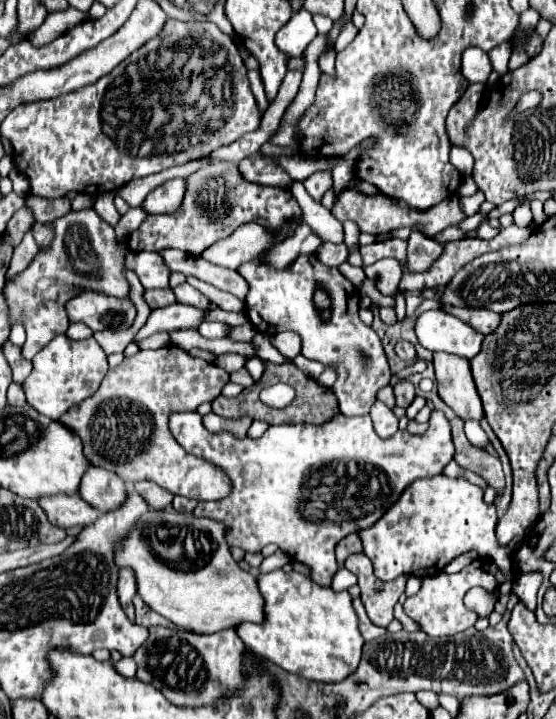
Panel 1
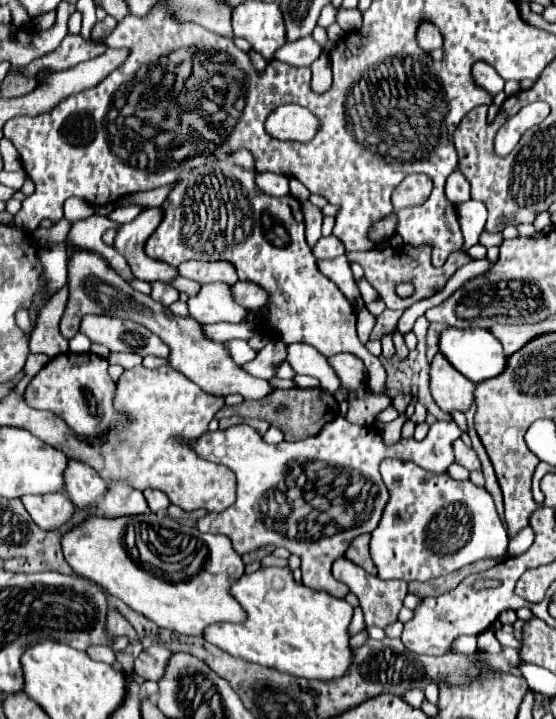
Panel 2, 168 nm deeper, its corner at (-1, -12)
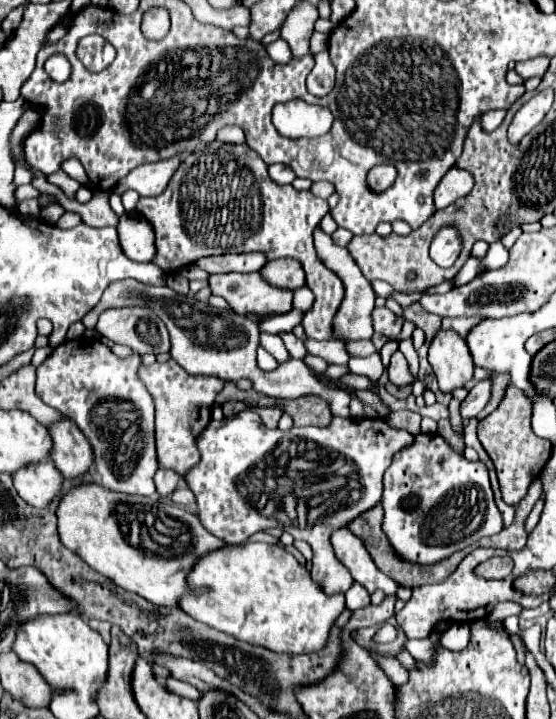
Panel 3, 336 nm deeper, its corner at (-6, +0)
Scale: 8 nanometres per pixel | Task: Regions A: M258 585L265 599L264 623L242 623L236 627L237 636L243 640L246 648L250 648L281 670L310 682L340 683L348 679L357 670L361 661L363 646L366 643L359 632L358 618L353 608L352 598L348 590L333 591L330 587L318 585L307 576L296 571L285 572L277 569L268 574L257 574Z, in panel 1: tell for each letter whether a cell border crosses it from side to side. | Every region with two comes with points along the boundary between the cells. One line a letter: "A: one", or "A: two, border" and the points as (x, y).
A: one

